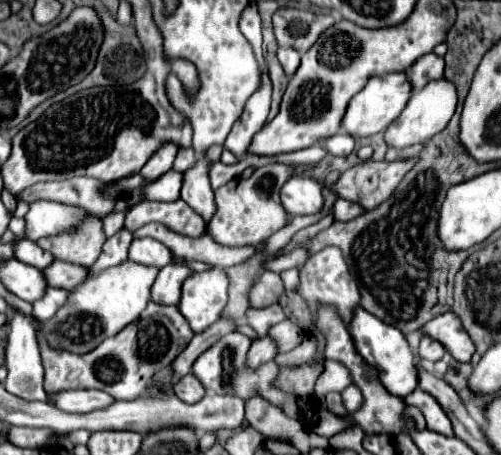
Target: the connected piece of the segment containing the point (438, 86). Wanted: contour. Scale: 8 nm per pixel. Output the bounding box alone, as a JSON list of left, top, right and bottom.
[385,77,457,149]

